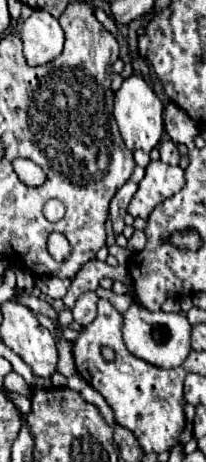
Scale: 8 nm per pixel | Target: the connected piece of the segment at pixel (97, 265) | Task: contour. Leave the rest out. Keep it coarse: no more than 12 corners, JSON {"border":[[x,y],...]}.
{"border":[[92,259],[76,273],[62,299],[72,309],[78,297],[96,291],[102,277],[124,281],[124,267]]}

